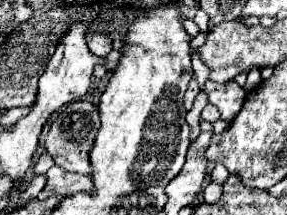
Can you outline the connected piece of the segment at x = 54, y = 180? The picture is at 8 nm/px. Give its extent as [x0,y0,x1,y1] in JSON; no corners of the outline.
[39,165,91,199]

